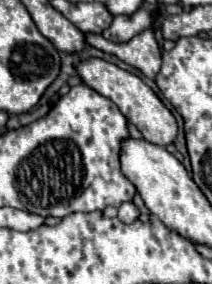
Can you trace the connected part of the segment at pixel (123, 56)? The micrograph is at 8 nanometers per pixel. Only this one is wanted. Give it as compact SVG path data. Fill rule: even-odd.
M152 26L146 28L144 32L140 32L138 36L134 36L130 42L124 42L124 44L110 42L102 34L86 34L86 42L90 46L98 48L98 50L116 54L120 60L138 68L148 78L156 78L156 74L162 66L160 46L154 38L154 28Z

